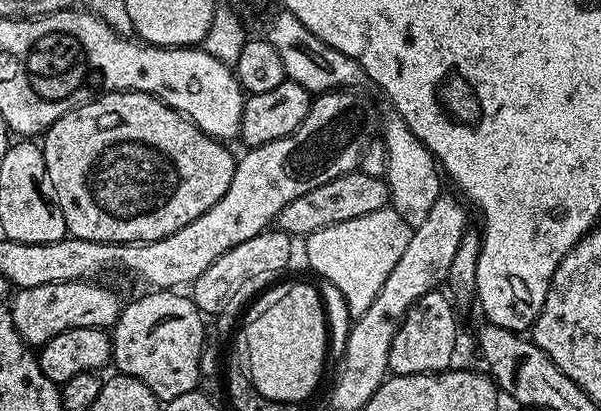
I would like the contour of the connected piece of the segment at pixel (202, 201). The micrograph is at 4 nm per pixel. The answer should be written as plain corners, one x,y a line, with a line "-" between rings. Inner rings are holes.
122,89
120,93
100,92
98,95
86,101
84,105
78,105
73,111
69,111
65,115
61,115
61,119
57,119
57,123
53,123
47,128
46,133
41,137
41,148
45,155
45,171
49,171
49,180
53,182
53,191
57,191
57,203
61,203
61,215
65,215
65,223
67,224
67,232
70,236
77,239
85,239
86,241
110,241
112,243
138,243
140,241
159,241
165,235
173,235
173,231
181,231
181,227
185,227
189,223
193,223
193,219
197,219
197,215
205,215
205,211
209,211
209,207
213,207
213,203
217,203
221,199
221,195
225,195
225,191
229,191
229,183
233,183
233,171
237,160
236,154
231,154
226,144
222,141
216,141
214,137
210,137
205,131
201,131
193,122
178,113
173,107
166,105
160,97
155,97
151,93
138,93
135,89

